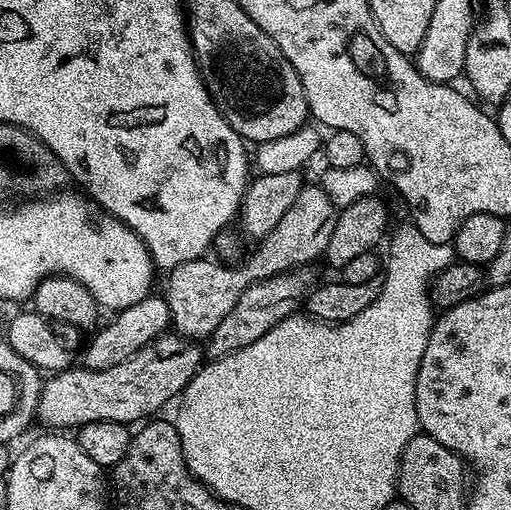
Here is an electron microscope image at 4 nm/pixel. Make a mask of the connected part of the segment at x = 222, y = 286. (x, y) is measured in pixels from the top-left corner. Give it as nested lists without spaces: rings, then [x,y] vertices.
[[[305,186],[295,202],[292,203],[291,208],[287,210],[287,214],[279,219],[270,233],[256,241],[257,249],[242,264],[237,262],[233,264],[234,268],[228,268],[230,266],[228,263],[218,262],[219,264],[216,264],[215,261],[209,260],[210,258],[202,258],[183,262],[183,266],[168,269],[169,281],[165,284],[163,295],[165,305],[169,307],[172,331],[178,336],[186,336],[188,340],[208,341],[209,337],[213,335],[215,326],[219,326],[219,322],[223,322],[223,318],[227,318],[227,314],[231,314],[235,302],[239,302],[239,298],[243,298],[243,290],[247,290],[252,284],[260,280],[266,280],[284,272],[291,272],[295,268],[312,265],[314,263],[312,260],[320,261],[327,250],[327,242],[331,242],[331,233],[335,231],[338,211],[331,202],[331,198],[327,198],[327,194],[321,187]]]

